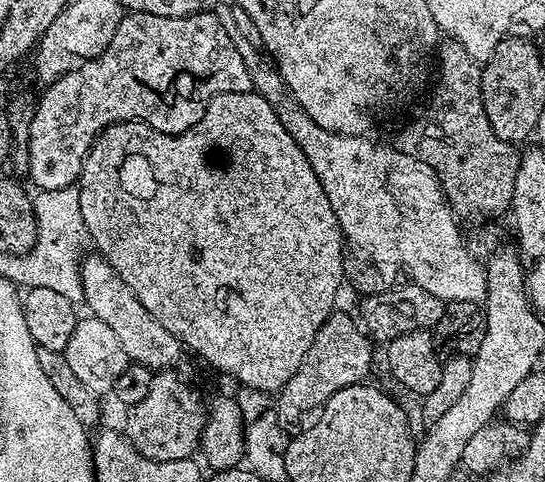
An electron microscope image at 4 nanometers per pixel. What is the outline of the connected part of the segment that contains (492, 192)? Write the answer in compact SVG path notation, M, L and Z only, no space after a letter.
M446 40L437 47L436 60L438 58L438 83L434 86L434 91L430 94L430 103L426 106L426 111L423 112L419 118L414 118L402 131L398 134L396 145L399 150L404 151L405 154L410 154L418 162L423 162L428 168L432 168L432 172L436 172L438 183L442 186L442 192L446 195L446 201L450 203L451 210L459 219L465 218L486 218L489 214L494 214L497 210L503 212L509 211L510 201L512 200L512 184L516 180L516 168L518 167L519 151L513 145L504 140L500 140L494 132L492 126L488 124L488 116L484 116L484 104L482 103L482 84L480 81L479 71L476 69L475 59L468 56L468 52L464 52L464 48L453 40Z

